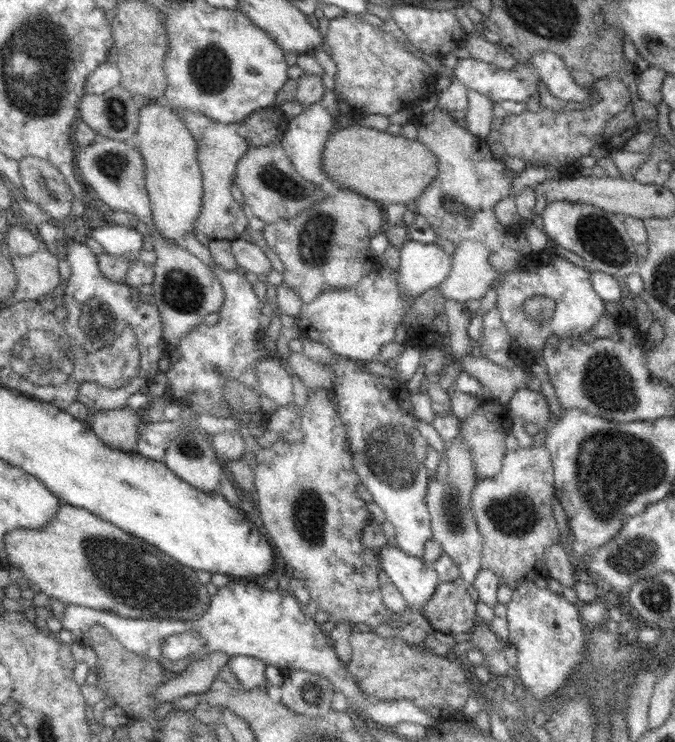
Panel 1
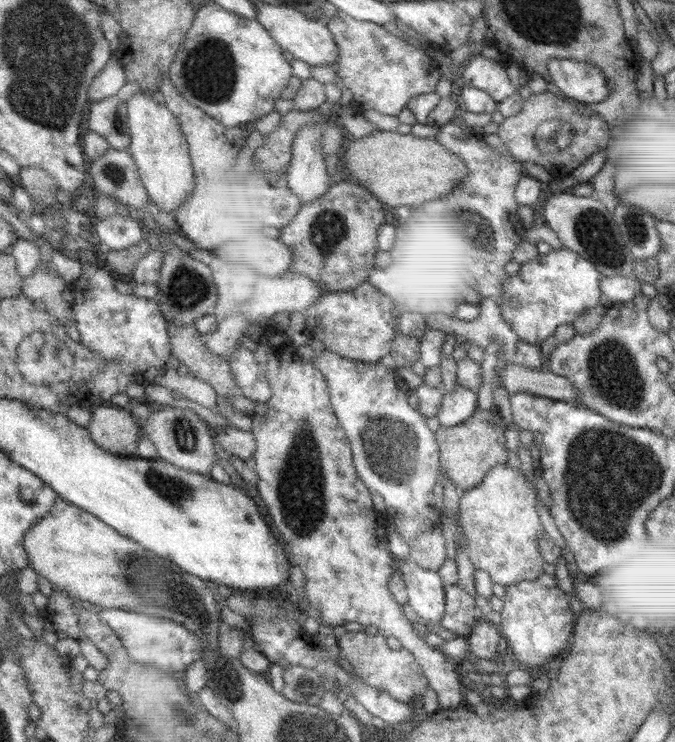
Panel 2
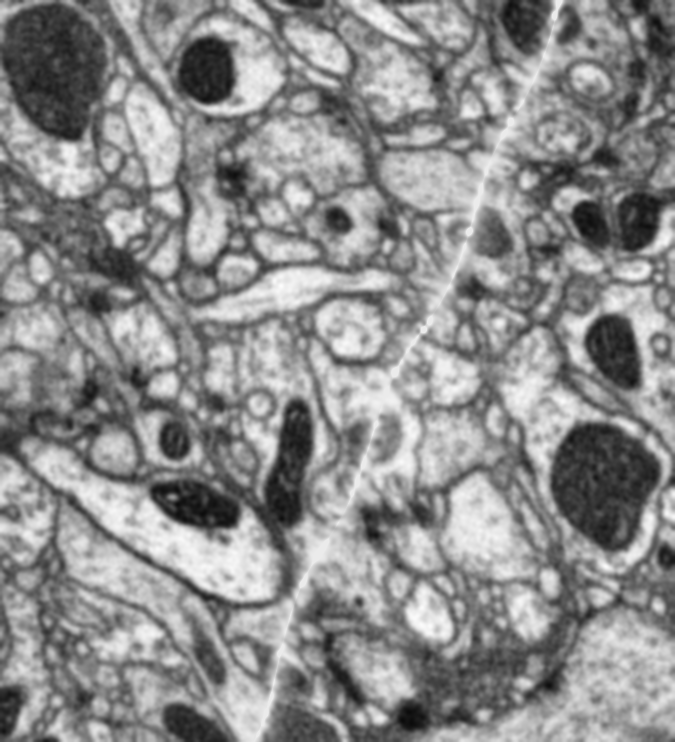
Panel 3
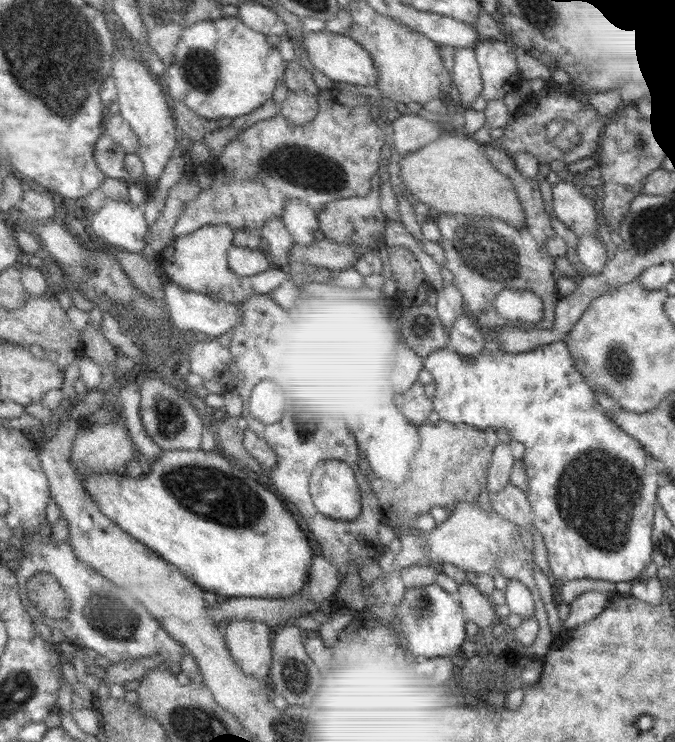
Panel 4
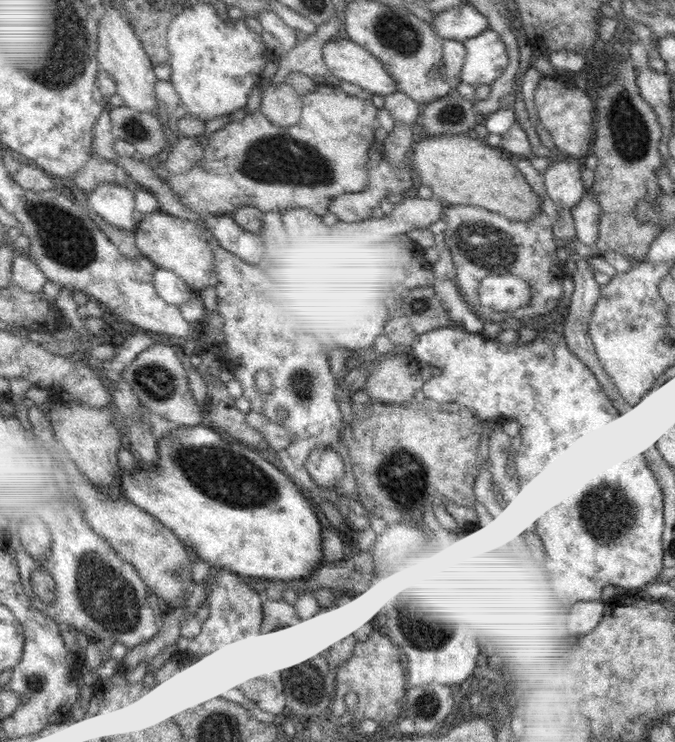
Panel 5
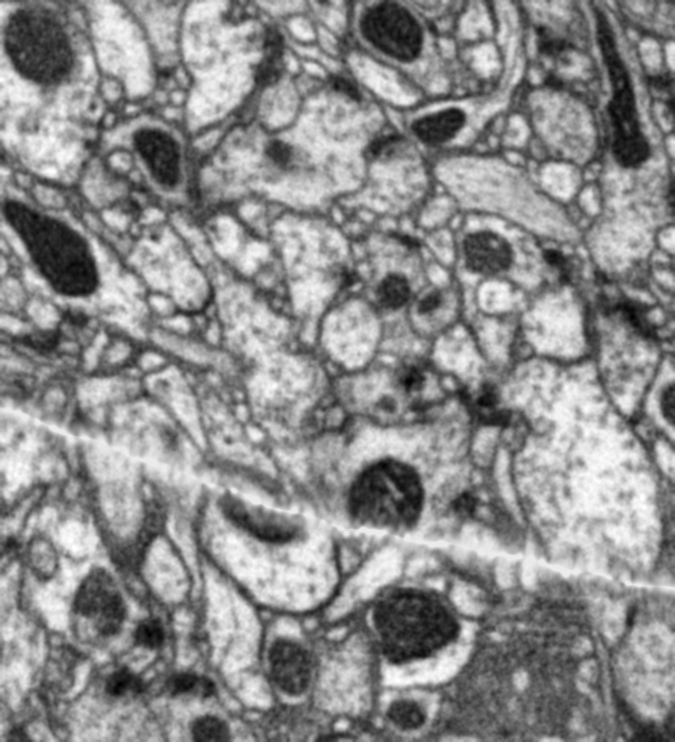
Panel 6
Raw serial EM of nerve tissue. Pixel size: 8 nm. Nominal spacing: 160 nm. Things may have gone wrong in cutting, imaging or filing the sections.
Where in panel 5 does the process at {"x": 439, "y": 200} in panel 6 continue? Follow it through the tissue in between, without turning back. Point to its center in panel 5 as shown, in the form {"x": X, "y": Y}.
{"x": 411, "y": 214}

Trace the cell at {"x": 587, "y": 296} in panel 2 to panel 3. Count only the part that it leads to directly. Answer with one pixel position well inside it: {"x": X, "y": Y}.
{"x": 571, "y": 259}

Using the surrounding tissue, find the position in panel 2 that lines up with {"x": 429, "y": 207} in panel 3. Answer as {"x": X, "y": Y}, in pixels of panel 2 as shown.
{"x": 428, "y": 203}

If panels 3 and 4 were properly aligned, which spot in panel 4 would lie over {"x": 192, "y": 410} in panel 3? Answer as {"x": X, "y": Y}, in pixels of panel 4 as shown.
{"x": 192, "y": 400}

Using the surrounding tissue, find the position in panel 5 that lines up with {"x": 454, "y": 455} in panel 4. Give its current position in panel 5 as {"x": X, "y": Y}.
{"x": 442, "y": 437}

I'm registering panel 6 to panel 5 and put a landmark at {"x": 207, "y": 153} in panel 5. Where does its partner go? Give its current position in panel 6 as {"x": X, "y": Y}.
{"x": 211, "y": 155}

